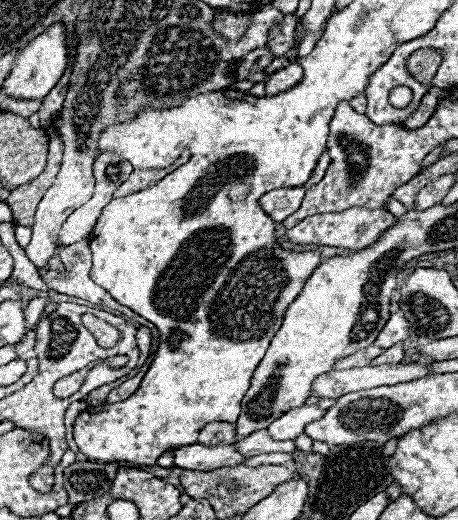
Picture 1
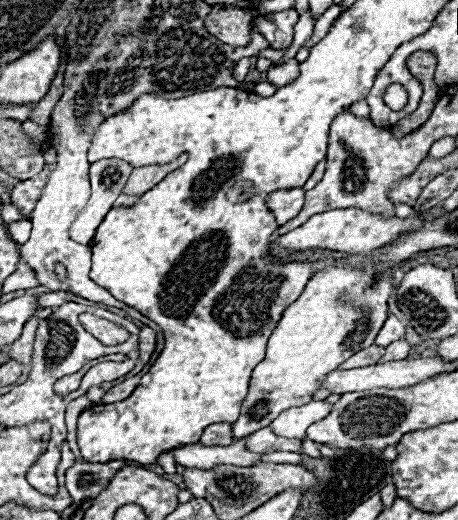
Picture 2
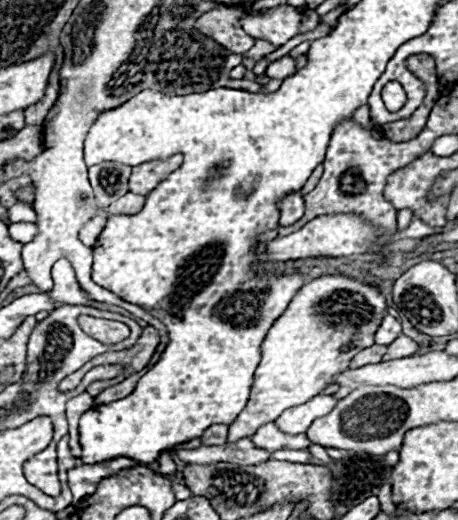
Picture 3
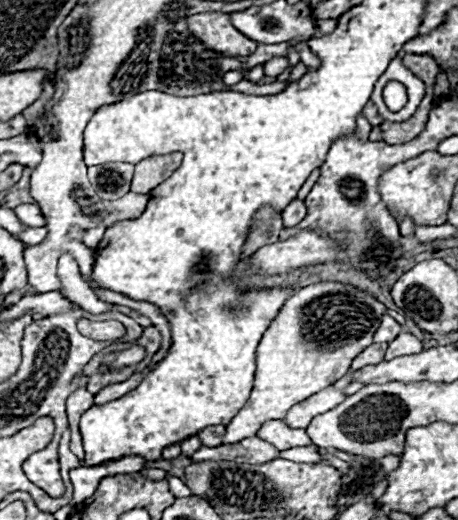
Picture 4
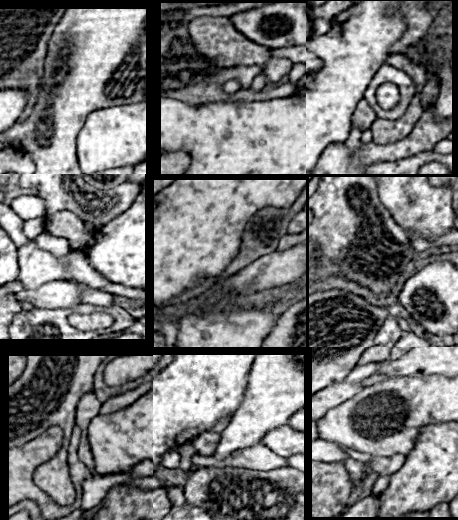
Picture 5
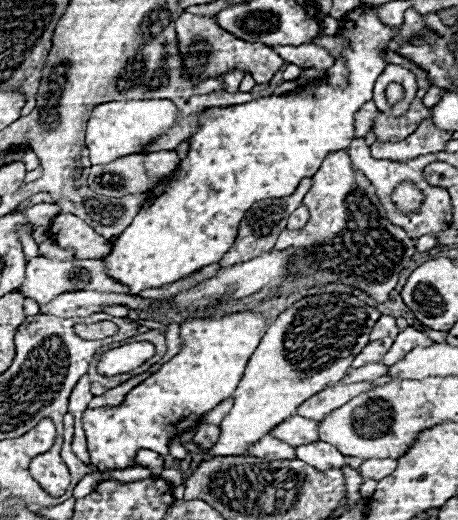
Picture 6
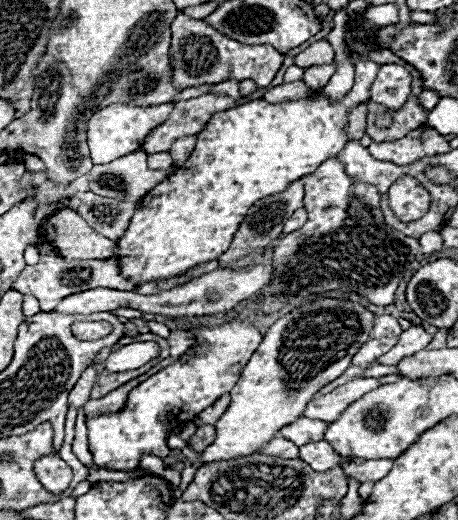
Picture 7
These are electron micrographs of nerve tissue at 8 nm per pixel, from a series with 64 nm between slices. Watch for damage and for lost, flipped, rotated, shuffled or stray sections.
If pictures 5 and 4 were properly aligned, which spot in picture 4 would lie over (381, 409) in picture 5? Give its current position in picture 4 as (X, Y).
(375, 413)

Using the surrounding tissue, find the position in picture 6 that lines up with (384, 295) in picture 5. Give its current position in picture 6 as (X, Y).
(381, 292)

